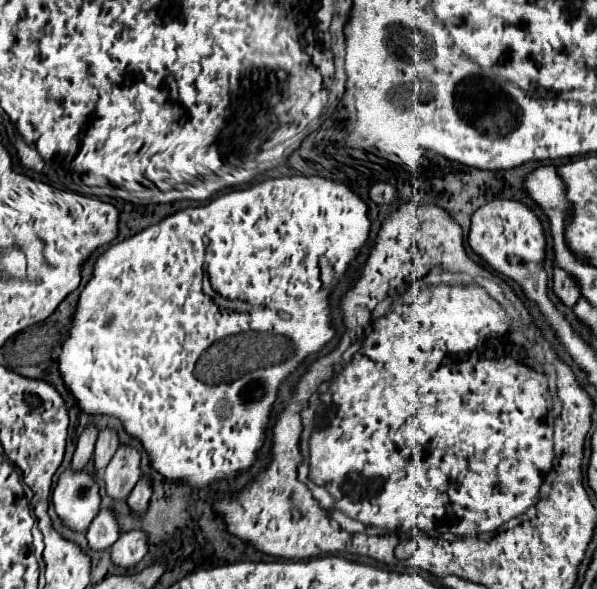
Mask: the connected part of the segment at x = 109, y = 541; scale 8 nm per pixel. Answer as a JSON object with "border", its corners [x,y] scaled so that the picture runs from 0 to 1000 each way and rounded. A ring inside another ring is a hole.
{"border":[[[174,862],[161,873],[161,879],[154,883],[144,913],[147,913],[147,927],[154,934],[178,934],[184,930],[201,910],[201,890],[194,879],[194,869],[188,862]]]}

